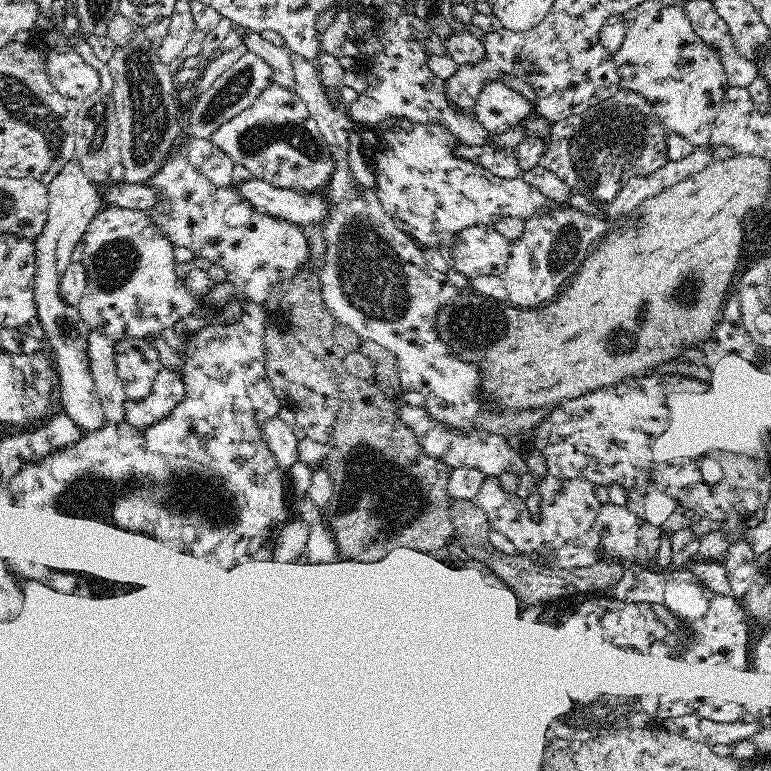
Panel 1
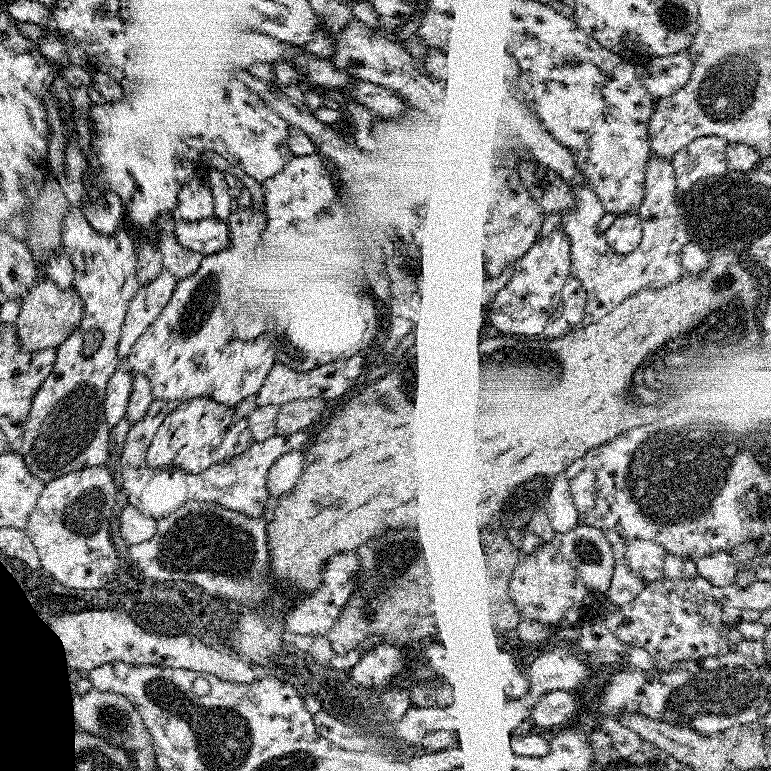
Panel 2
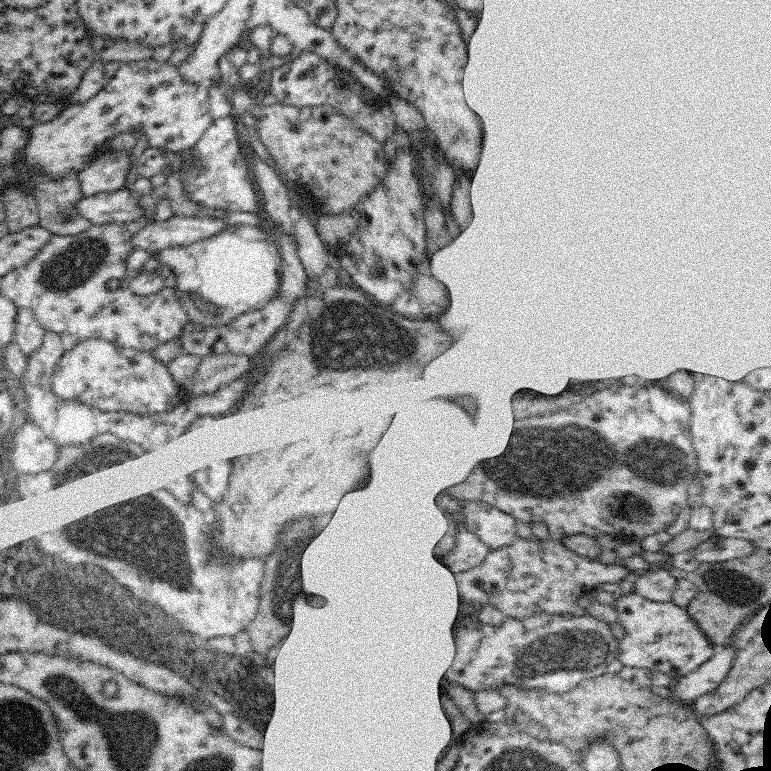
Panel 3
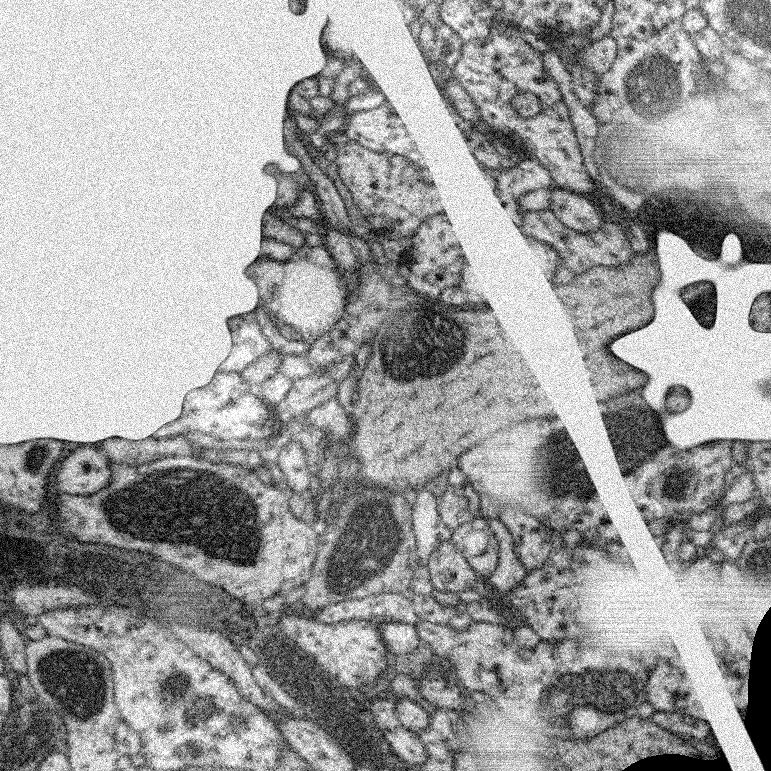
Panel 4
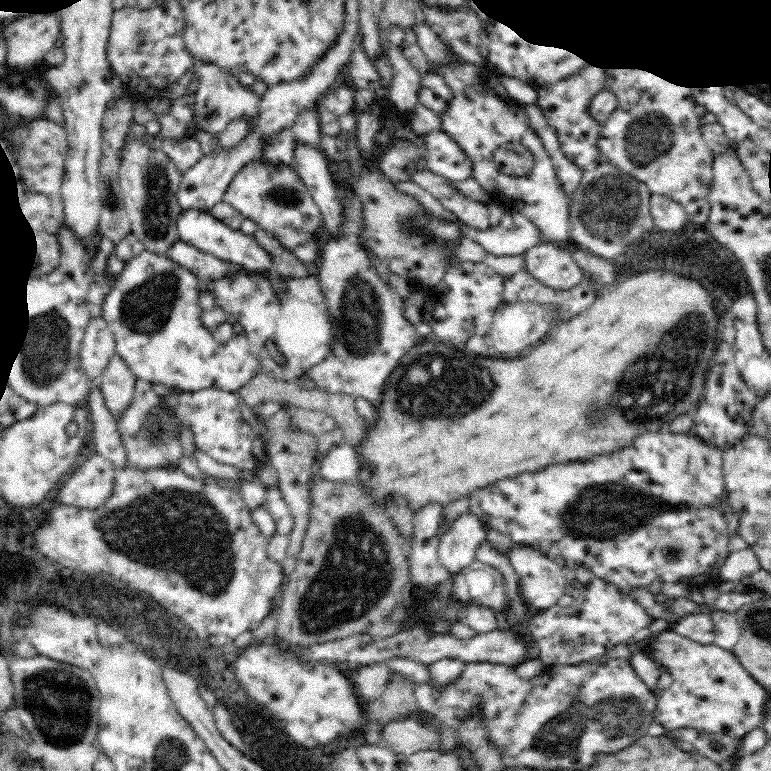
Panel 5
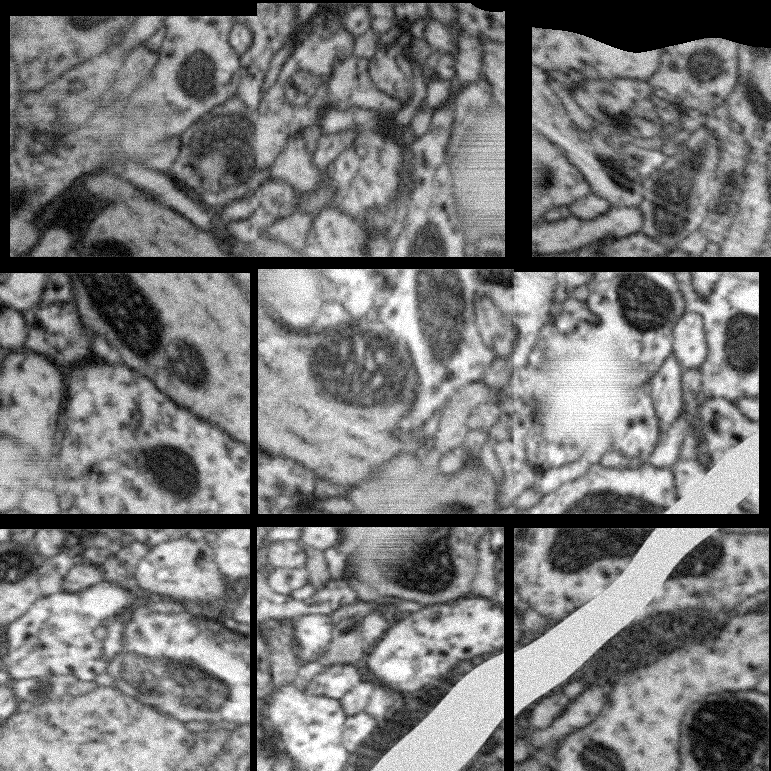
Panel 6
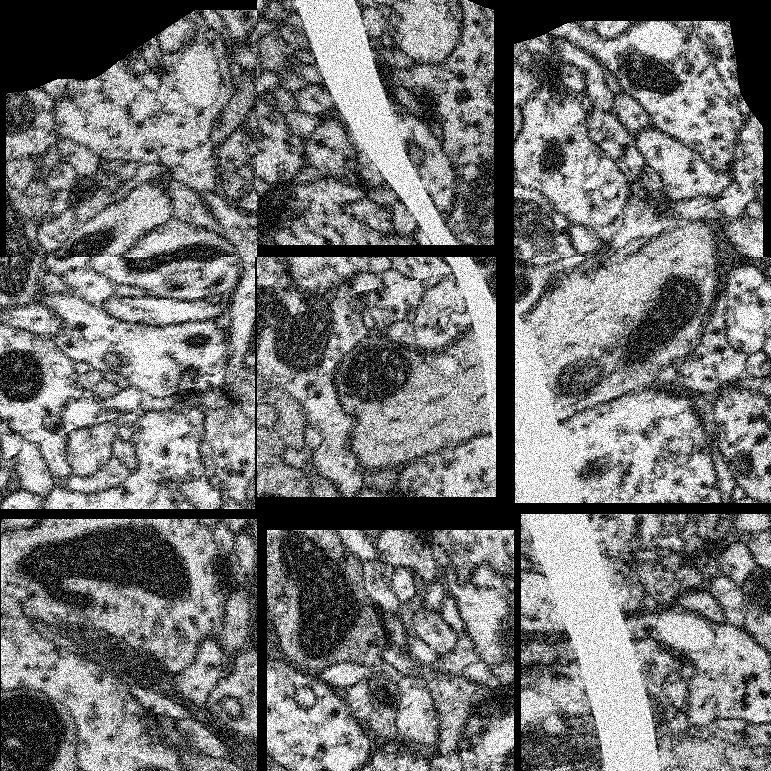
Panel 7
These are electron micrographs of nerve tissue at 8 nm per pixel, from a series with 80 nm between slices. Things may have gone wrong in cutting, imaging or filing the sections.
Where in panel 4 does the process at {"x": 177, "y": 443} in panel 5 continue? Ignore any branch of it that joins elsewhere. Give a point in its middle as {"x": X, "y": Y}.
{"x": 121, "y": 443}

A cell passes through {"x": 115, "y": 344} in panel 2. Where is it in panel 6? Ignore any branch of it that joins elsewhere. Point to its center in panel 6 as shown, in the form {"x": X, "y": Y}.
{"x": 751, "y": 327}

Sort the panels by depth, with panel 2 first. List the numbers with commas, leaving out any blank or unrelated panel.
2, 3, 4, 5, 6, 7, 1

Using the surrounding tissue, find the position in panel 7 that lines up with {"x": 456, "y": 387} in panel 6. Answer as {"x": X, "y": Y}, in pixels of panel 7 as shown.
{"x": 287, "y": 387}

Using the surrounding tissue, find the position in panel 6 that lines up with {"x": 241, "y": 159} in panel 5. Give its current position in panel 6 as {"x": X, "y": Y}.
{"x": 569, "y": 147}

